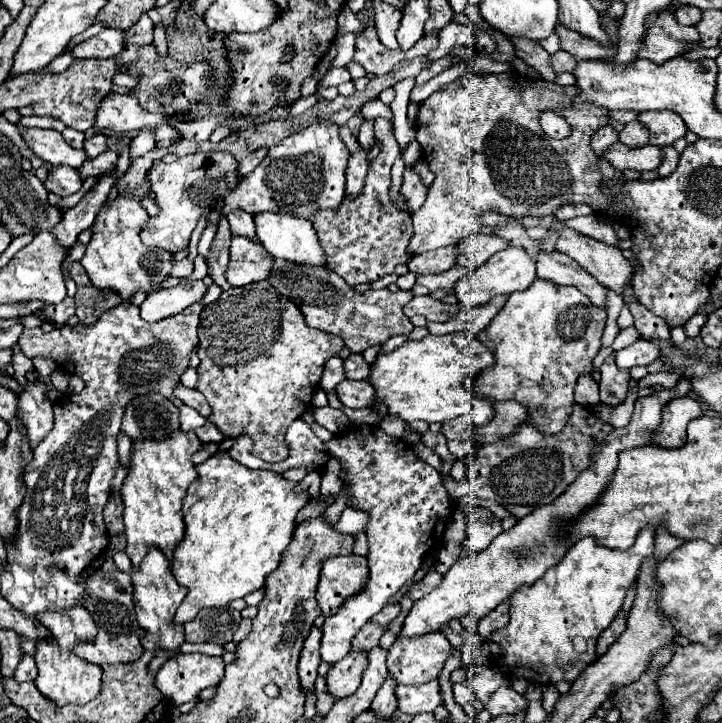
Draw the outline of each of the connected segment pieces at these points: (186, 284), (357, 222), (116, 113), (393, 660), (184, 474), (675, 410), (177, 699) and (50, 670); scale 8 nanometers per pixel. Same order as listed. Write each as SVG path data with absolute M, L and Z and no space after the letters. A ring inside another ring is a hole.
M184 280L174 288L152 292L140 304L140 316L148 322L158 322L162 318L180 314L188 306L200 302L206 294L202 280Z
M384 118L374 120L374 135L380 144L380 154L368 166L366 188L356 200L346 200L336 212L320 212L312 220L320 244L328 256L330 268L342 276L350 286L370 284L386 274L392 274L396 264L408 262L406 254L408 242L412 238L412 218L406 212L400 212L388 196L390 190L390 168L400 154L400 146L393 134L393 124Z
M112 94L100 106L94 128L108 128L114 132L134 132L134 130L150 130L162 122L162 116L148 114L138 106L136 98Z
M434 632L432 636L416 636L416 640L396 640L388 650L388 670L398 684L424 684L438 678L450 656L452 646L442 632Z
M174 432L168 440L138 440L132 444L132 468L122 484L124 524L126 524L126 554L140 568L150 548L158 548L172 562L178 542L182 542L186 526L182 520L182 500L190 482L198 478L192 454L202 448L194 432Z
M684 396L680 400L670 400L662 412L660 440L658 446L680 448L686 444L686 426L690 420L702 416L702 404L696 398Z
M178 654L170 658L156 674L156 686L168 700L174 704L184 704L198 698L198 692L204 688L216 686L224 678L224 660L220 656L208 656L208 654Z
M72 608L68 616L60 616L60 612L44 612L44 616L40 616L40 622L50 630L54 640L52 642L44 640L36 644L36 656L34 656L38 666L38 678L34 682L36 688L56 706L88 704L102 690L102 668L78 658L74 654L74 646L82 642L94 642L96 638L96 624L90 612L84 608Z

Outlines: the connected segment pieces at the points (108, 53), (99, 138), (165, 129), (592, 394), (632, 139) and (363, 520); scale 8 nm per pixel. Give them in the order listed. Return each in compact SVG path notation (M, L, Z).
M106 28L98 36L92 36L74 46L74 58L112 58L122 52L126 30Z
M98 132L96 136L92 136L92 138L88 138L86 142L84 142L84 148L86 148L86 152L88 152L88 156L90 158L96 158L98 154L102 154L108 146L106 146L106 136L102 134L102 132Z
M168 124L158 126L154 130L154 134L156 136L156 141L169 139L176 142L183 139L183 136L181 135L181 133L179 133L176 129L172 128Z
M590 372L578 378L574 398L576 398L578 404L584 404L584 406L594 406L594 404L600 402L598 400L598 384L592 380Z
M630 122L622 128L620 132L620 142L626 146L640 146L648 142L648 128L644 128L644 124L640 122Z
M346 508L340 516L340 520L336 522L336 530L344 532L344 534L358 534L364 532L366 524L370 522L370 514L366 510L358 510L358 508Z

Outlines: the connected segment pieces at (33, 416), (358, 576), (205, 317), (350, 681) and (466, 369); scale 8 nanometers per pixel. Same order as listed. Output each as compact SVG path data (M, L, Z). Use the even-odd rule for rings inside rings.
M44 382L28 384L20 394L20 422L28 430L30 448L36 448L48 430L52 430L52 402L46 396Z
M348 554L348 556L328 558L322 564L320 584L318 584L318 592L316 592L316 600L318 600L318 606L322 608L322 614L324 616L336 614L350 596L356 596L356 594L360 594L366 588L368 576L370 576L370 572L368 572L368 560L364 556Z
M268 280L230 288L222 292L216 302L206 304L198 326L198 338L198 390L212 406L210 422L230 438L250 434L254 438L254 454L258 458L264 458L266 462L284 460L284 456L288 456L288 448L284 444L286 428L310 408L324 362L332 356L340 356L344 340L340 336L308 328L302 310L294 302L286 300L286 296L280 296Z
M350 650L346 658L330 666L326 676L328 692L336 698L346 698L360 686L362 674L368 666L368 652L366 650Z
M472 334L426 336L420 342L406 340L390 354L376 358L368 382L374 384L376 396L386 402L390 414L398 414L406 422L448 422L470 413L476 426L484 426L494 418L494 404L488 398L478 398L464 388L467 377L475 378L484 368L494 366L494 354Z

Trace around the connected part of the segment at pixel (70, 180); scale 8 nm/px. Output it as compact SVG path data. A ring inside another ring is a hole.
M52 168L44 186L48 188L48 192L54 192L58 196L70 196L82 188L82 176L74 168Z

